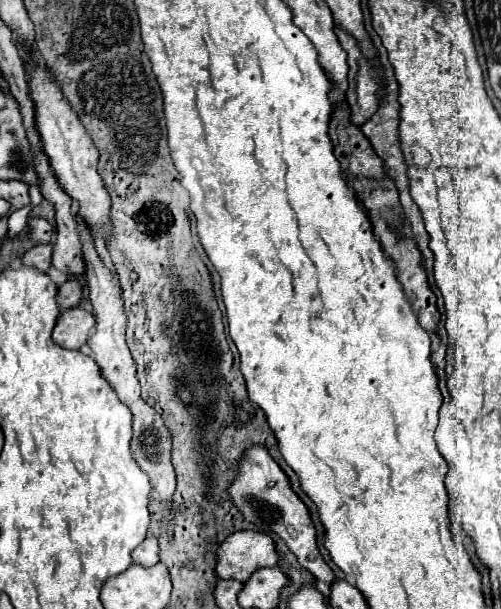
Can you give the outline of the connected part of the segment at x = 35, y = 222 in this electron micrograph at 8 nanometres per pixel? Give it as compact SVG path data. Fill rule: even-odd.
M29 218L28 227L30 226L30 238L35 243L51 243L52 236L54 235L53 226L41 218Z

